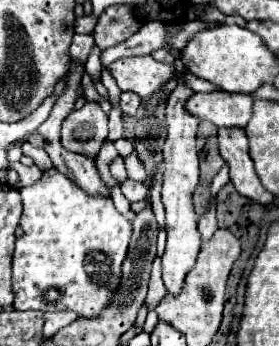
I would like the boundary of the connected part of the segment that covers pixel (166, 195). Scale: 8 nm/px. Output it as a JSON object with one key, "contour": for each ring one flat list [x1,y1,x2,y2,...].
{"contour":[[177,86,171,96,169,96,169,108,167,108,167,124,169,124,169,134,163,146,165,154,165,172,163,172,163,204,167,210,167,246,163,254,163,282,169,294,177,296,183,290,185,276,189,270,195,266,201,240,199,240,199,230,197,230,197,214,191,204,193,190,197,186,199,178,199,160,197,160,197,150,195,150,195,138,197,138,197,126,199,120,187,112,185,102,193,96,193,90,189,86]]}

